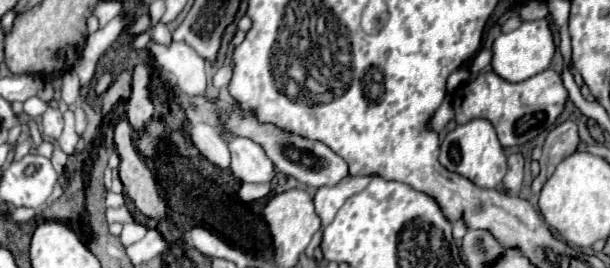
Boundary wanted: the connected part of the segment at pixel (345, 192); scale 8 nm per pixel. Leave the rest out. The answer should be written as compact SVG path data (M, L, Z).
M357 176L344 179L344 183L338 183L336 187L320 187L314 195L314 207L316 213L322 219L322 227L330 225L338 209L344 205L344 201L352 195L354 185L359 185L359 192L365 189L373 176Z

